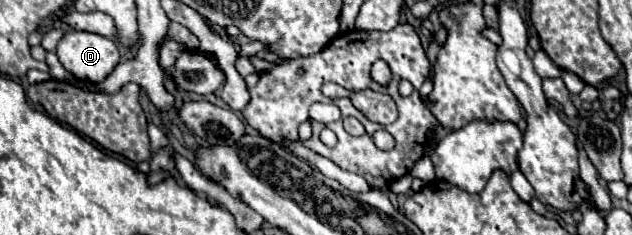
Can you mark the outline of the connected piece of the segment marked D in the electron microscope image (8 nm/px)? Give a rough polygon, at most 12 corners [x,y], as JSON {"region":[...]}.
{"region":[[65,33],[57,57],[71,75],[103,81],[121,59],[113,39]]}

